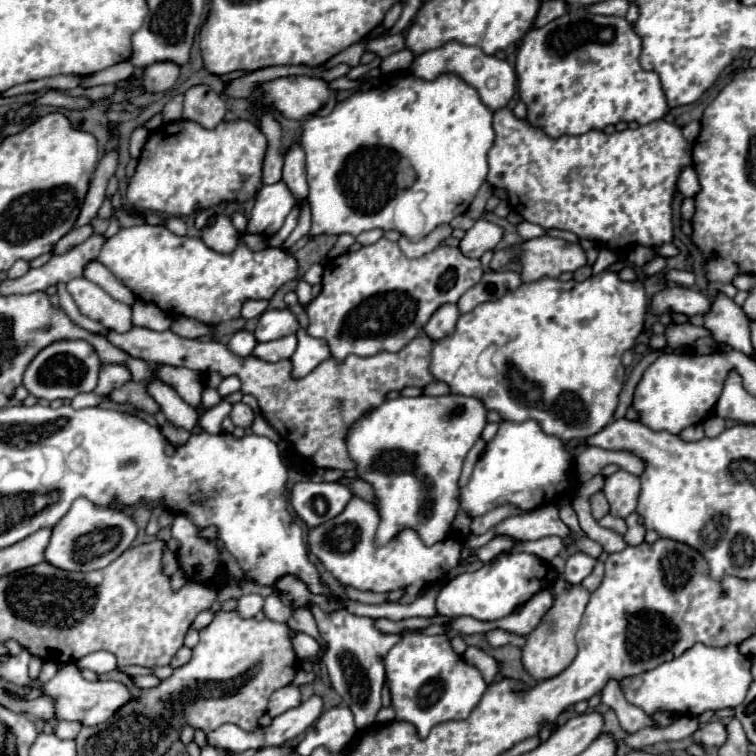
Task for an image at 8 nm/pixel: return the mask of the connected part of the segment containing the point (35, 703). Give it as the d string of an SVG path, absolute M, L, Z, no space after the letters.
M39 696L35 700L21 698L21 708L25 708L25 714L33 714L33 716L43 718L43 720L49 720L49 718L55 716L53 702L47 696Z

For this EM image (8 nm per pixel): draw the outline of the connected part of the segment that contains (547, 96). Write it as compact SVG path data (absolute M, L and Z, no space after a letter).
M573 6L565 16L549 22L543 28L533 28L523 38L517 52L519 96L527 104L529 124L541 128L547 136L559 138L563 134L579 136L589 130L603 130L617 122L649 124L661 120L667 112L665 92L655 72L645 72L639 64L641 38L633 32L625 18L591 16L587 10Z

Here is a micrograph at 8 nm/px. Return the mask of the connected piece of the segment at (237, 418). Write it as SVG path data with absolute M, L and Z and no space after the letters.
M239 402L239 404L235 404L235 406L233 406L233 410L231 410L229 418L233 420L233 424L235 424L235 426L239 426L239 428L245 428L245 430L247 430L247 428L251 428L251 426L253 426L255 414L253 414L253 410L251 410L247 404Z

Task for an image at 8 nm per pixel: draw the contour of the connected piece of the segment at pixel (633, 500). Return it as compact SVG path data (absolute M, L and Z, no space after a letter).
M619 470L619 472L611 474L605 482L617 482L617 488L615 486L603 488L603 494L611 494L611 498L609 498L611 500L611 514L627 518L631 512L635 512L639 490L641 490L639 478L625 472L625 470Z

